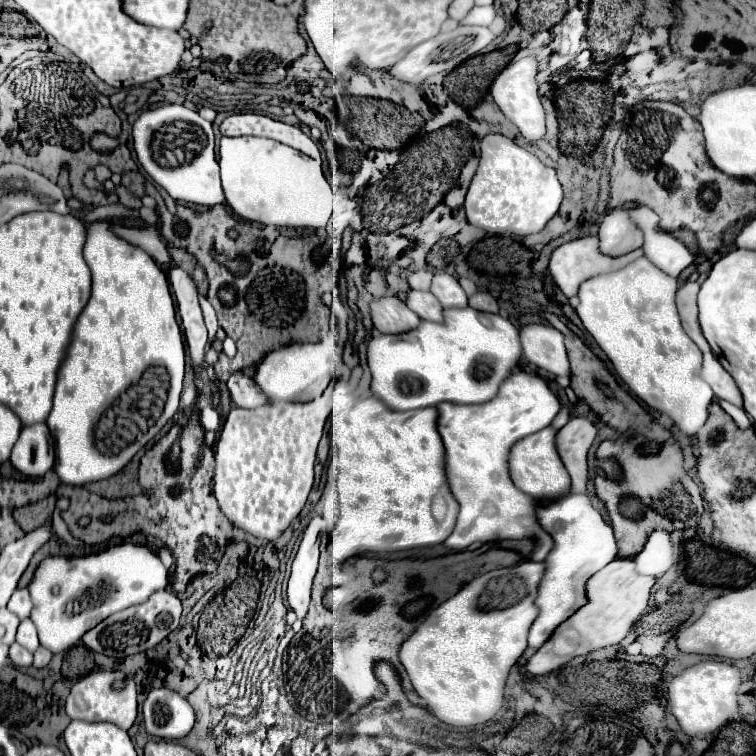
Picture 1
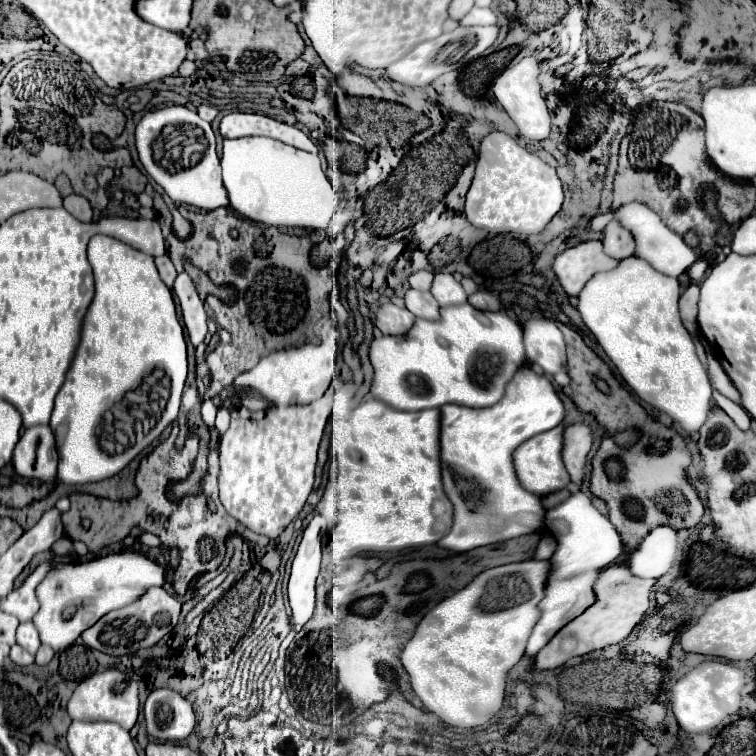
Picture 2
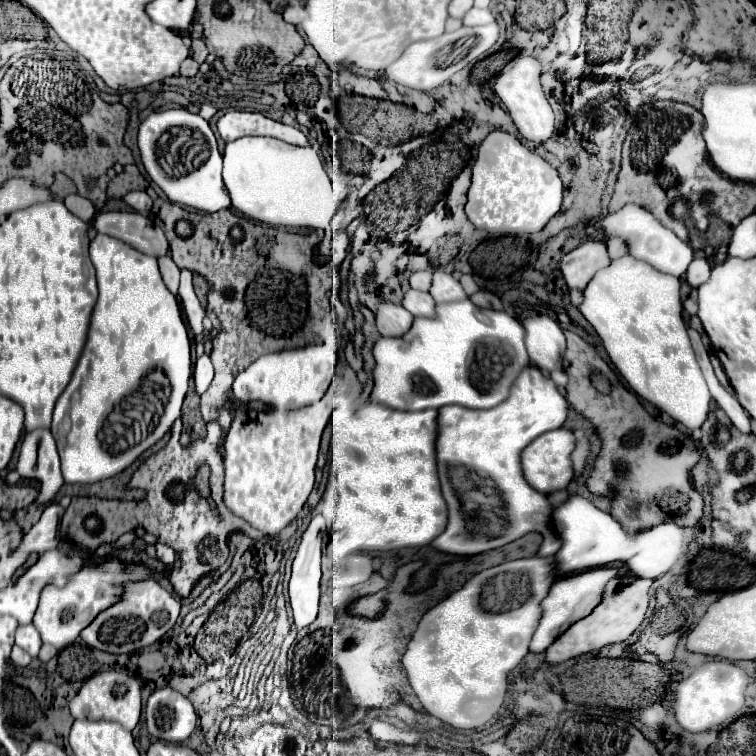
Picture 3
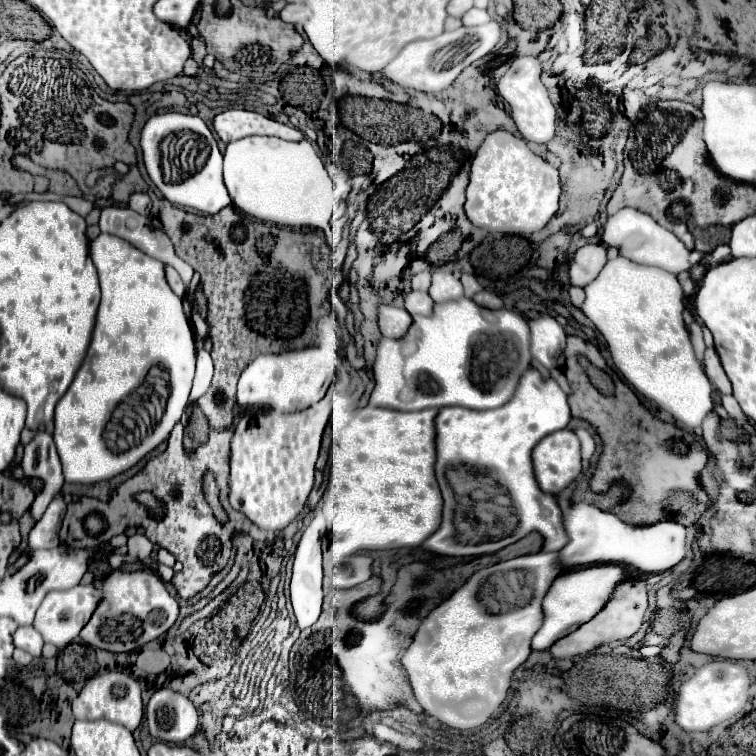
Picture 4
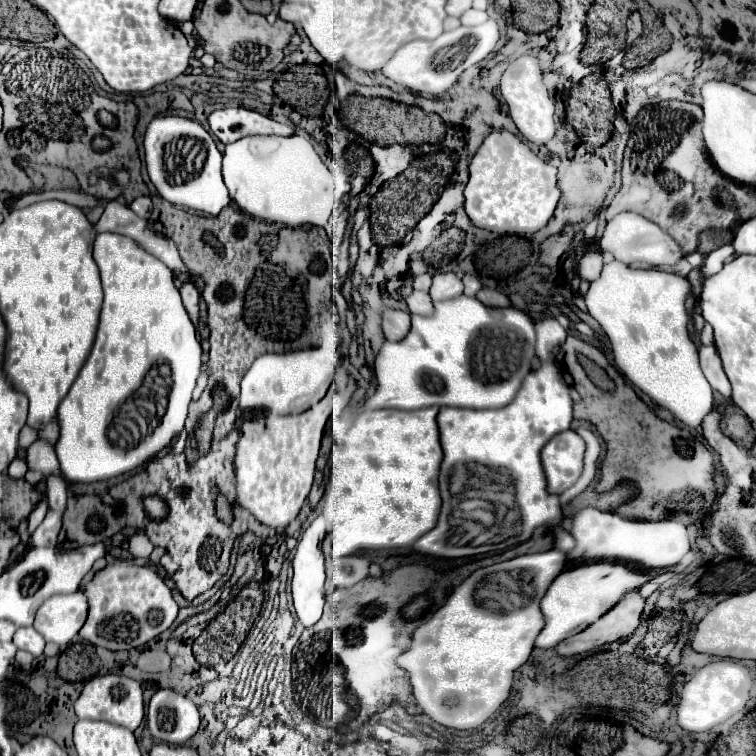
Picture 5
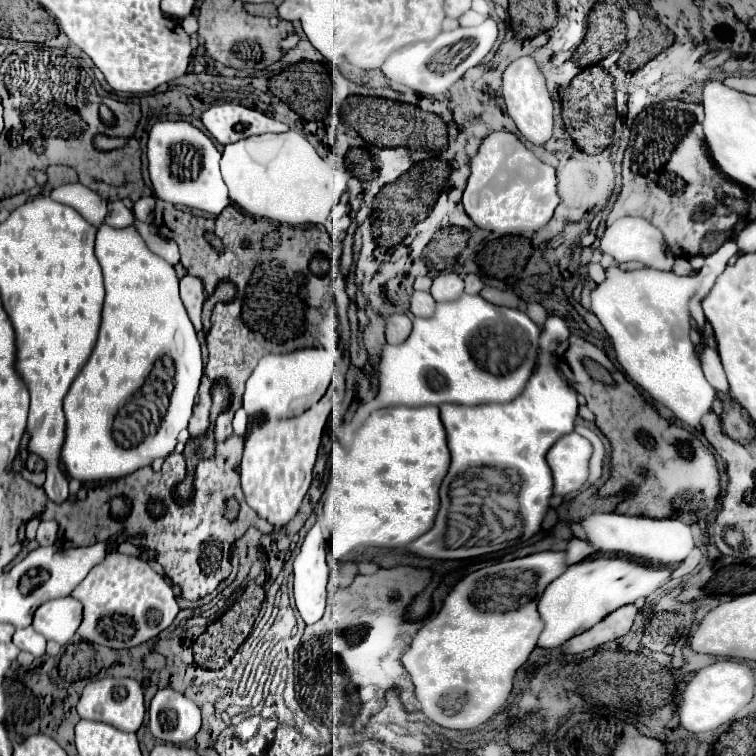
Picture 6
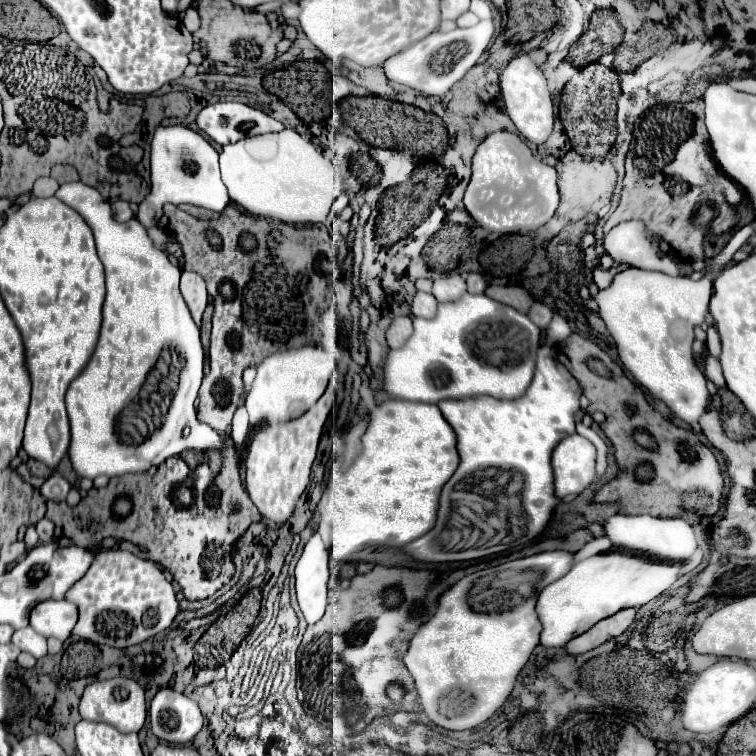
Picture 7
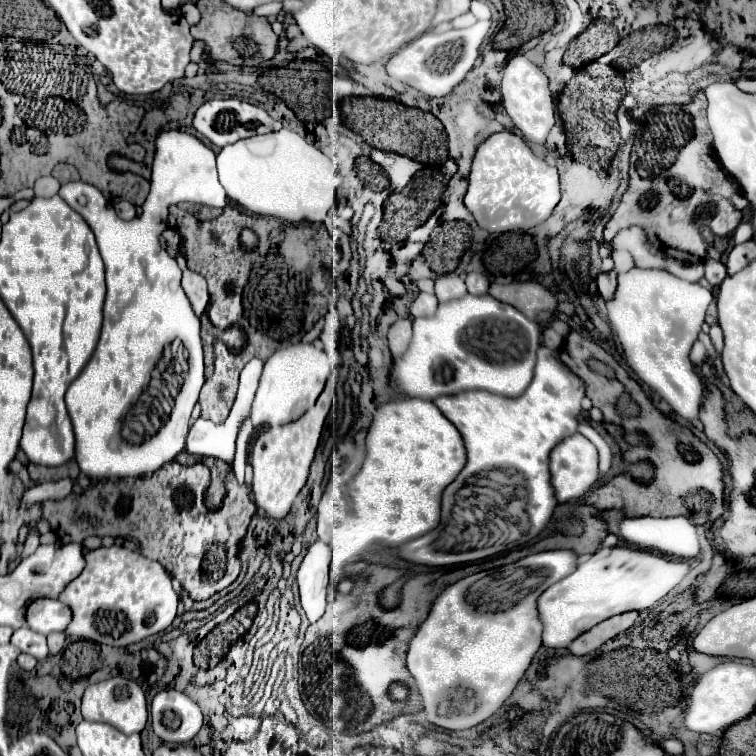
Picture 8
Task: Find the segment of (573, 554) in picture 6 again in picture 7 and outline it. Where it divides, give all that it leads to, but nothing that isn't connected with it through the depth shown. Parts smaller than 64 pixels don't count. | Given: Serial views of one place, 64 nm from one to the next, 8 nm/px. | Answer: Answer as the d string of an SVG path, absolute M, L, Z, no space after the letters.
M594 538L594 540L590 540L588 544L584 544L576 554L574 554L574 562L580 562L580 560L584 560L584 558L588 558L588 556L594 556L594 554L600 554L600 552L604 552L604 550L608 550L610 548L610 542L606 540L606 538Z

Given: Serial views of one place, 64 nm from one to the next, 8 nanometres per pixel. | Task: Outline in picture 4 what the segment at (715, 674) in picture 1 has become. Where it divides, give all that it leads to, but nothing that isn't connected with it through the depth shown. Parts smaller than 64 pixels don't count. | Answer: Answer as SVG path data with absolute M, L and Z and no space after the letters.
M714 660L698 668L696 674L682 682L676 696L676 722L686 732L708 732L712 726L722 724L724 720L738 714L748 700L750 678L744 666L736 660Z

